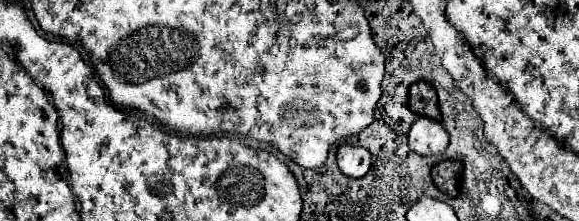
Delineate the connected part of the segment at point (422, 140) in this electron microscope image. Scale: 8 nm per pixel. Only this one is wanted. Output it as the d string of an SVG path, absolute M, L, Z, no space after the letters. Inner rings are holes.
M418 117L408 133L408 147L418 155L440 155L448 147L448 133L440 121Z

